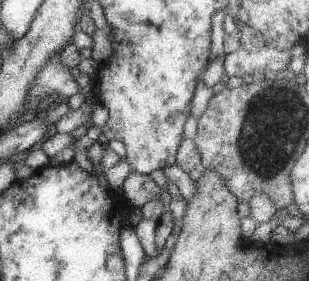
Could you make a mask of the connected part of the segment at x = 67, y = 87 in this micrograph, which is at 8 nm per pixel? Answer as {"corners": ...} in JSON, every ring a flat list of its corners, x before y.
{"corners":[[59,53,54,54,44,67,40,68,37,76,26,94,25,111,28,108,35,108,37,103,48,94,56,92,61,100,66,100,71,95,81,91,76,80,59,62]]}

